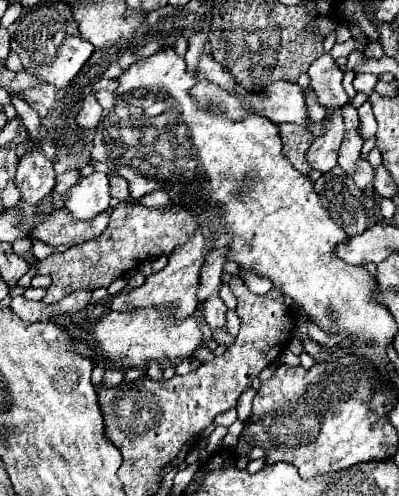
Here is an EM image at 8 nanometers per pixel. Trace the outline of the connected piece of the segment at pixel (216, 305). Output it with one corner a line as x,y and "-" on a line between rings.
218,296
204,302
204,318
212,330
226,330
226,304

